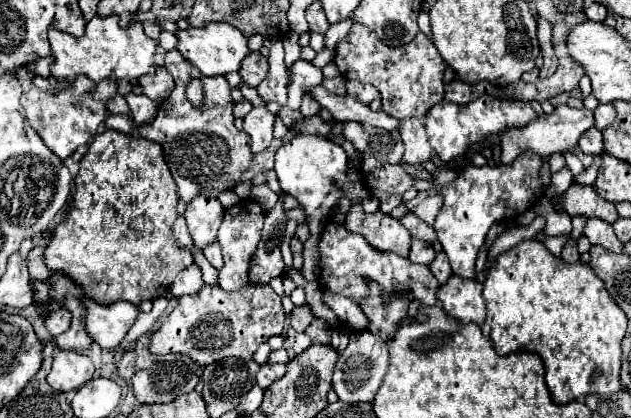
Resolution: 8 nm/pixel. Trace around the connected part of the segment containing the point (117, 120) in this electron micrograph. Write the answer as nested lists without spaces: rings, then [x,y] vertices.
[[[109,115],[105,119],[105,125],[119,133],[133,133],[133,129],[135,129],[135,123],[131,121],[129,115]]]

